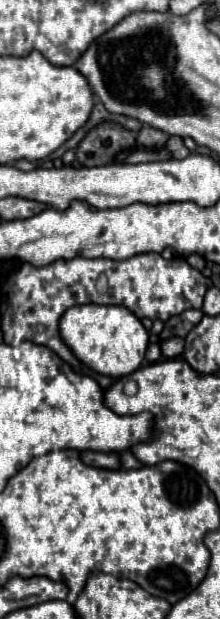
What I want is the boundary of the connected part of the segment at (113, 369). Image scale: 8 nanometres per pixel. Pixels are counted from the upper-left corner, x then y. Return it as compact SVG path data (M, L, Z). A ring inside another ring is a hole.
M75 305L61 317L59 329L63 341L79 361L91 371L115 379L137 371L143 365L149 347L149 333L143 323L129 309L119 305Z

